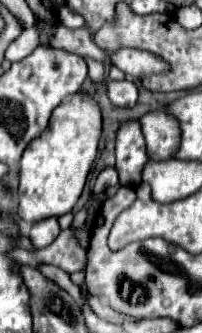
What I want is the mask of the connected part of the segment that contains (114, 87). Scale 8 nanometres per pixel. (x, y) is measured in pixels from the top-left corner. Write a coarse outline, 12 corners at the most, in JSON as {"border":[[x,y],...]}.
{"border":[[108,80],[106,90],[114,106],[136,104],[138,90],[130,80]]}

